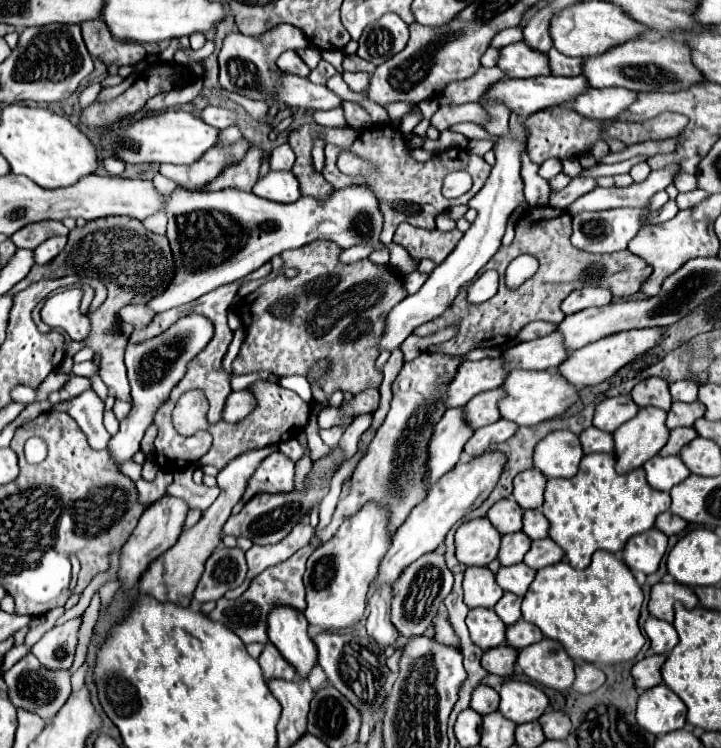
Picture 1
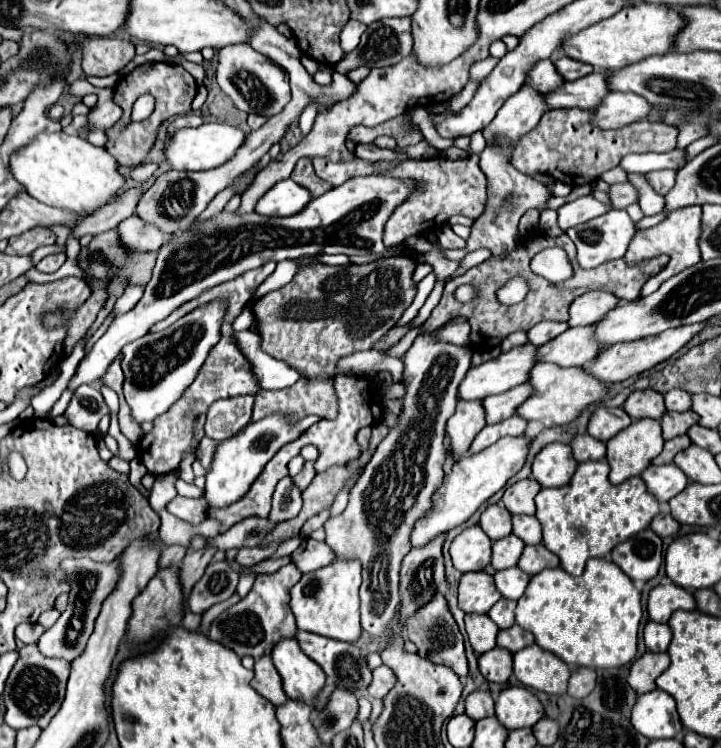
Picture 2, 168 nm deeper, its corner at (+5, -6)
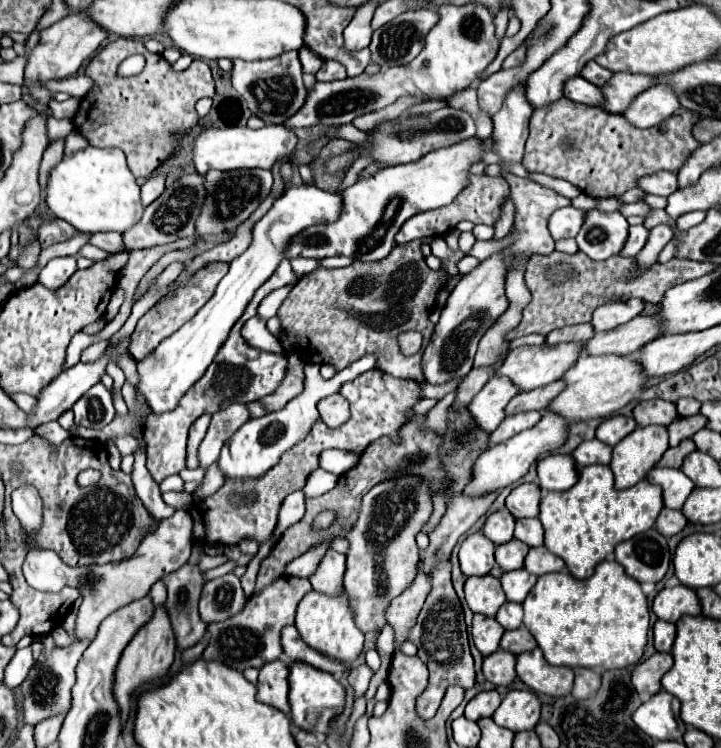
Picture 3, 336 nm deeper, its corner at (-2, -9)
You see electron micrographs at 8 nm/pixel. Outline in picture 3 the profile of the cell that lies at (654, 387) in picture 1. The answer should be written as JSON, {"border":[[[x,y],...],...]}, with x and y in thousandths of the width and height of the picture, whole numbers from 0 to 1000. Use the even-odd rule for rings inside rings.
{"border":[[[915,532],[885,537],[879,545],[879,561],[885,570],[902,570],[902,567],[926,570],[938,559],[940,559],[938,540],[915,535]]]}

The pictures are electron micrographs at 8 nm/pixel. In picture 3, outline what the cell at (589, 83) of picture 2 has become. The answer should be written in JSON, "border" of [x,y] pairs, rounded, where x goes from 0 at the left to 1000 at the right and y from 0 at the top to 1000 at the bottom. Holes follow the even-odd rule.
{"border":[[[854,96],[849,99],[849,104],[832,118],[835,120],[835,128],[838,128],[838,136],[835,136],[835,144],[840,150],[849,150],[849,152],[863,152],[865,144],[871,144],[874,134],[885,126],[885,123],[893,123],[896,118],[907,115],[907,104],[904,102],[896,102],[896,99],[877,99],[877,96]]]}

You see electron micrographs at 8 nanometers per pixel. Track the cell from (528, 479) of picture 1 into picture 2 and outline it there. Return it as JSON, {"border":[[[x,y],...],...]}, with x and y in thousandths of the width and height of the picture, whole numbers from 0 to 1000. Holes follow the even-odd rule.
{"border":[[[725,640],[712,648],[706,648],[698,659],[698,672],[709,686],[728,686],[742,689],[742,662],[748,659],[748,646],[742,640]]]}

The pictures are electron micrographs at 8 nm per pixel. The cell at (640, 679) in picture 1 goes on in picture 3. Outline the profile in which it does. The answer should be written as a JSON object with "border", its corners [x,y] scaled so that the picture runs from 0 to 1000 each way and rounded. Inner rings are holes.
{"border":[[[910,872],[907,877],[902,877],[899,882],[888,885],[879,898],[877,898],[877,914],[882,920],[882,925],[888,928],[888,933],[896,939],[902,930],[907,930],[910,925],[915,925],[915,909],[918,904],[932,893],[932,874],[918,874]]]}

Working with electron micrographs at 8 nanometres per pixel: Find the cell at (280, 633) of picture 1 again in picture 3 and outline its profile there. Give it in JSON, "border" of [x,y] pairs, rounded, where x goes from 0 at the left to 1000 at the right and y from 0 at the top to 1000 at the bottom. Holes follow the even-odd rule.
{"border":[[[422,885],[402,888],[402,944],[405,963],[411,971],[424,976],[455,976],[455,971],[422,971],[422,960],[427,965],[441,963],[441,952],[458,947],[474,952],[480,925],[472,912],[447,896],[438,896]]]}

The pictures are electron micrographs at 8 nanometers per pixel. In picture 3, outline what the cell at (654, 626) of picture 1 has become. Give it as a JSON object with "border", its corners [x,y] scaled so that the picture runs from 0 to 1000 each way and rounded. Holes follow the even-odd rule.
{"border":[[[913,829],[907,834],[907,864],[913,872],[932,872],[938,856],[938,837],[932,832]]]}

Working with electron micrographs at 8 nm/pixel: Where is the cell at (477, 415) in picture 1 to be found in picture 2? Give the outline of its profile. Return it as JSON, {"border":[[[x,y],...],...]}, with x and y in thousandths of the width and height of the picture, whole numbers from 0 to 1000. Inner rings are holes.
{"border":[[[725,512],[714,520],[706,520],[703,525],[692,525],[692,528],[678,528],[670,533],[670,544],[675,552],[675,568],[692,566],[709,555],[714,555],[714,547],[739,528],[739,517],[734,512]]]}

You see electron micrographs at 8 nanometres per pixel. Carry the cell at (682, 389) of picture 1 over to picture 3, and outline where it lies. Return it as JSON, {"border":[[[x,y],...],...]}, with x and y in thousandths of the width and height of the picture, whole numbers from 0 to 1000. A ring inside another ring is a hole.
{"border":[[[943,532],[938,537],[938,545],[940,545],[943,556],[960,556],[960,553],[968,553],[971,537],[965,532]]]}

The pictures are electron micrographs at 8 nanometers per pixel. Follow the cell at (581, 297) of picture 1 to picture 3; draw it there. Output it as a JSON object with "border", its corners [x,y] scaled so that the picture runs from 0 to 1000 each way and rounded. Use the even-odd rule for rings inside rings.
{"border":[[[874,398],[868,404],[838,404],[821,417],[818,433],[829,444],[846,441],[846,439],[854,439],[857,433],[865,433],[865,430],[877,428],[879,422],[885,422],[890,417],[890,412],[893,412],[893,404],[885,398]]]}

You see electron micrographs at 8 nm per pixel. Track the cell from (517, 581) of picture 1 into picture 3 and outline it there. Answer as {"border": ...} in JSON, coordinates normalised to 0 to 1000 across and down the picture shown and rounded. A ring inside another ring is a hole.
{"border":[[[721,759],[721,762],[710,762],[710,765],[699,765],[693,775],[696,775],[696,786],[702,791],[702,799],[707,805],[727,805],[746,773],[735,765],[730,765],[727,759]]]}

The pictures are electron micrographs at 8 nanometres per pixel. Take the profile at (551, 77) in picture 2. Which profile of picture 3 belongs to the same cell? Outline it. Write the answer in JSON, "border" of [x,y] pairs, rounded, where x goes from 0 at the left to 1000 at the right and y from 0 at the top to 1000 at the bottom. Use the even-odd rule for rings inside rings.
{"border":[[[793,102],[793,104],[785,107],[782,131],[804,136],[804,139],[818,139],[818,142],[829,142],[835,136],[832,118],[818,112],[816,107],[810,107],[804,102]]]}

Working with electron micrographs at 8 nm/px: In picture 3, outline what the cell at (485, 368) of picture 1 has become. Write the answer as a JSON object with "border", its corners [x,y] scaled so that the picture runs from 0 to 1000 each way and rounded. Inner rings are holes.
{"border":[[[752,460],[752,463],[713,465],[713,468],[707,468],[699,487],[688,495],[688,503],[705,503],[721,524],[732,524],[732,521],[757,516],[768,508],[777,508],[779,497],[785,497],[785,492],[791,487],[796,487],[796,481],[802,481],[802,476],[804,476],[802,465],[807,465],[807,460],[768,460],[768,463]]]}

